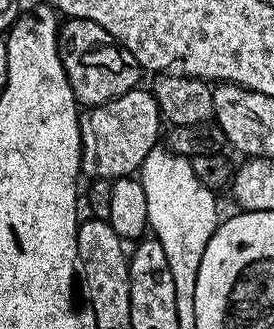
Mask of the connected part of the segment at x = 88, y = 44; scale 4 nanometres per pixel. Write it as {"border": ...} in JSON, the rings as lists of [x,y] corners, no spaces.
{"border":[[[68,19],[59,29],[59,57],[80,105],[104,104],[140,87],[141,69],[137,58],[133,58],[133,54],[122,48],[104,28],[97,26],[97,22]]]}

